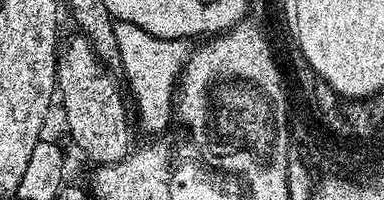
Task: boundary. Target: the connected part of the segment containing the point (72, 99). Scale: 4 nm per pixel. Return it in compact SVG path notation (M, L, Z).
M73 33L69 40L60 44L57 52L57 89L59 107L65 110L65 123L73 143L93 162L117 163L128 157L129 115L125 112L125 101L113 80L114 72L101 62L100 57L91 49L85 36Z

